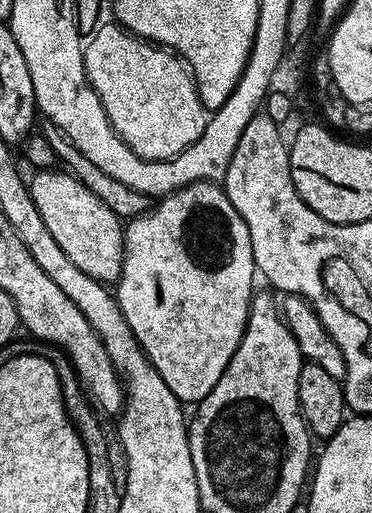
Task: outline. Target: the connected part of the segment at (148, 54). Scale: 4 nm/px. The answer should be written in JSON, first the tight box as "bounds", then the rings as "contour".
{"bounds":[90,26,213,160],"contour":[[[126,26],[100,29],[104,32],[99,34],[102,36],[100,40],[108,40],[104,42],[104,48],[110,52],[122,52],[122,56],[118,56],[118,66],[106,66],[106,82],[92,82],[90,86],[98,94],[116,133],[144,160],[173,160],[178,154],[182,154],[182,150],[194,146],[194,142],[204,136],[213,111],[202,102],[201,83],[182,58],[179,48]]]}

